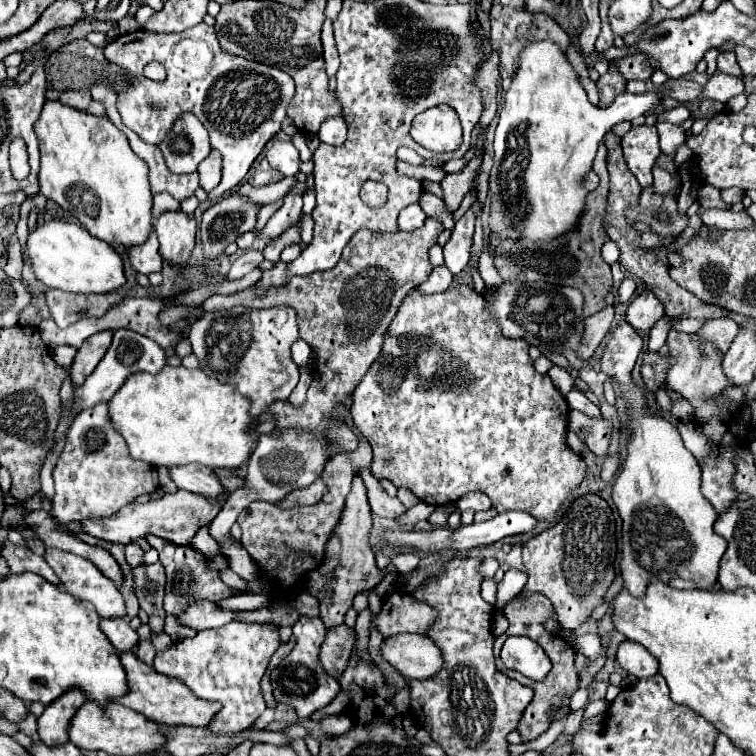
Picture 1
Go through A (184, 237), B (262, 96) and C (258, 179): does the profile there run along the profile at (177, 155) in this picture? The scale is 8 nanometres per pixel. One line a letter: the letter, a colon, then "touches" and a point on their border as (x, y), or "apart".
A: apart
B: touches (198, 120)
C: apart

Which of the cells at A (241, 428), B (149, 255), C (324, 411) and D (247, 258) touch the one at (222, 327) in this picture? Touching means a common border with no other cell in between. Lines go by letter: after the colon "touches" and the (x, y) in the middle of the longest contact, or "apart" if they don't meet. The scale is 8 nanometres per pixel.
A: touches (235, 387)
B: apart
C: touches (246, 306)
D: apart

